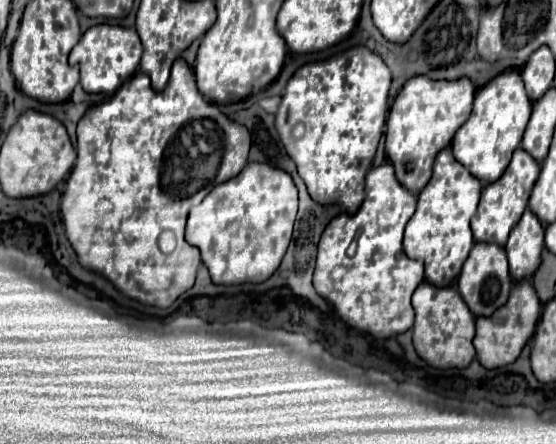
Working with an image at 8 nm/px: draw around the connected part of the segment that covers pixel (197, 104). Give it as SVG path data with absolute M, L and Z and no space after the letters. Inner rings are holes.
M178 58L168 86L162 92L152 90L148 76L138 72L132 80L122 84L108 102L90 108L78 122L76 150L78 158L66 180L60 212L68 242L72 244L78 262L88 270L102 274L124 296L142 304L168 308L180 294L194 286L200 266L198 248L184 240L188 210L202 202L212 186L234 178L246 166L250 150L248 130L230 122L216 104L202 98L196 88L194 72L182 58ZM202 118L210 118L222 128L224 150L214 182L198 182L198 190L202 190L196 194L188 192L188 198L180 192L184 190L178 188L180 184L170 184L170 176L166 176L164 170L168 170L166 166L172 160L168 148L176 148L172 142L174 134L186 122ZM162 230L172 230L178 238L172 254L162 254L158 248L158 236Z

